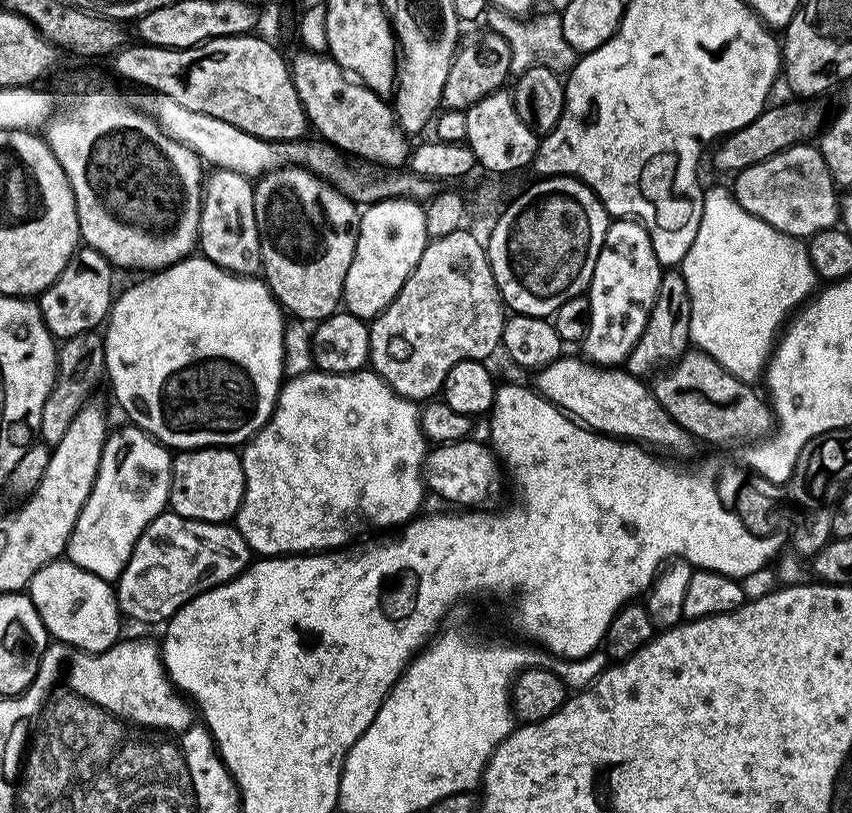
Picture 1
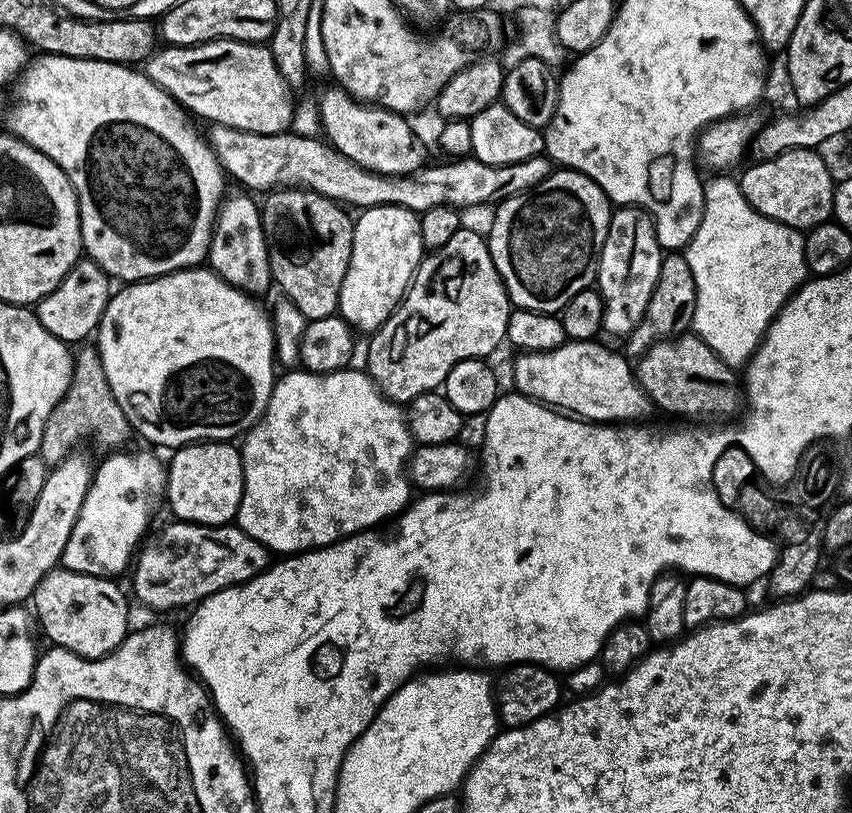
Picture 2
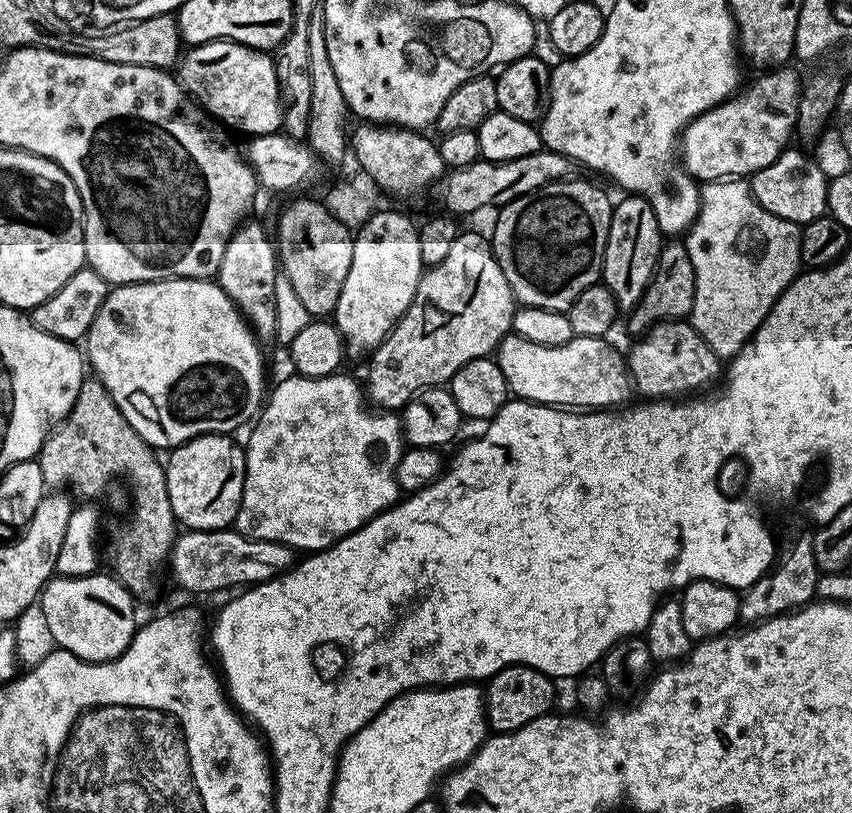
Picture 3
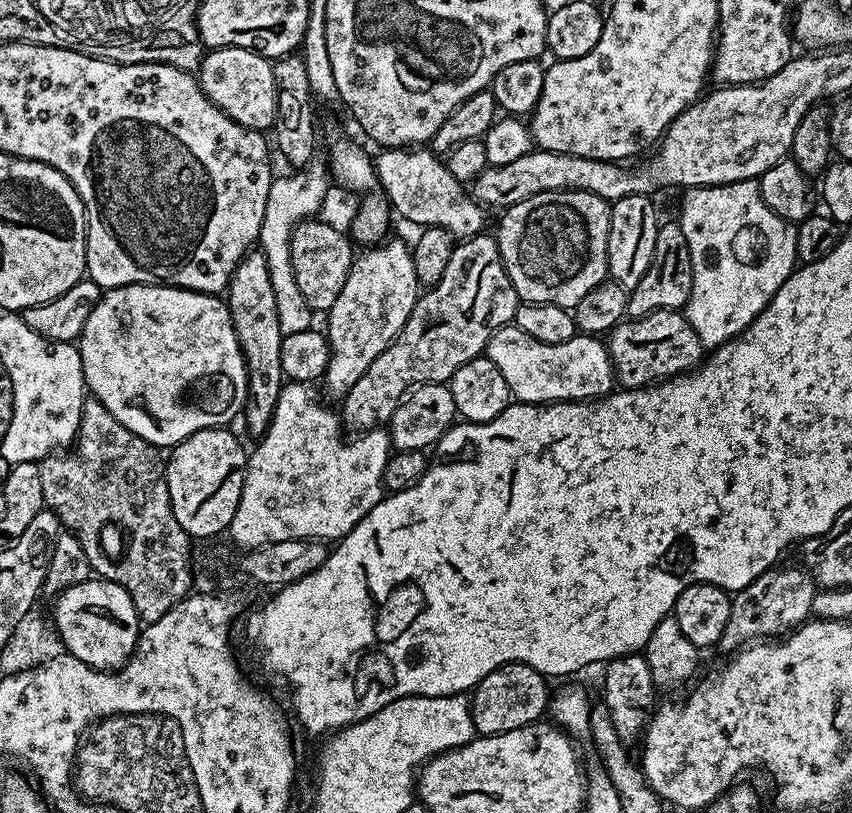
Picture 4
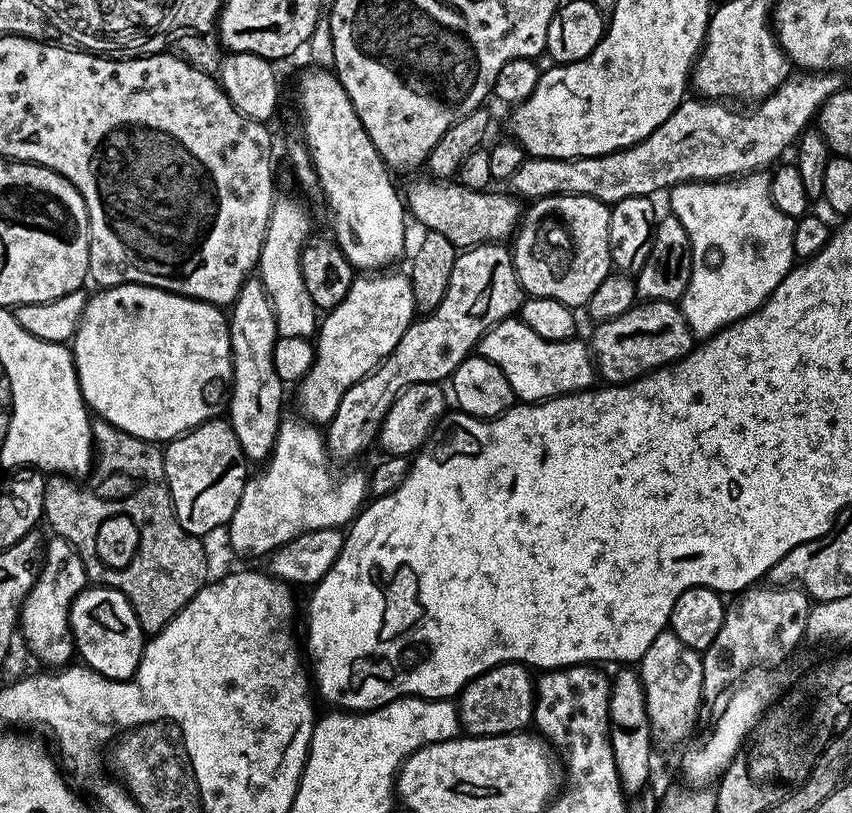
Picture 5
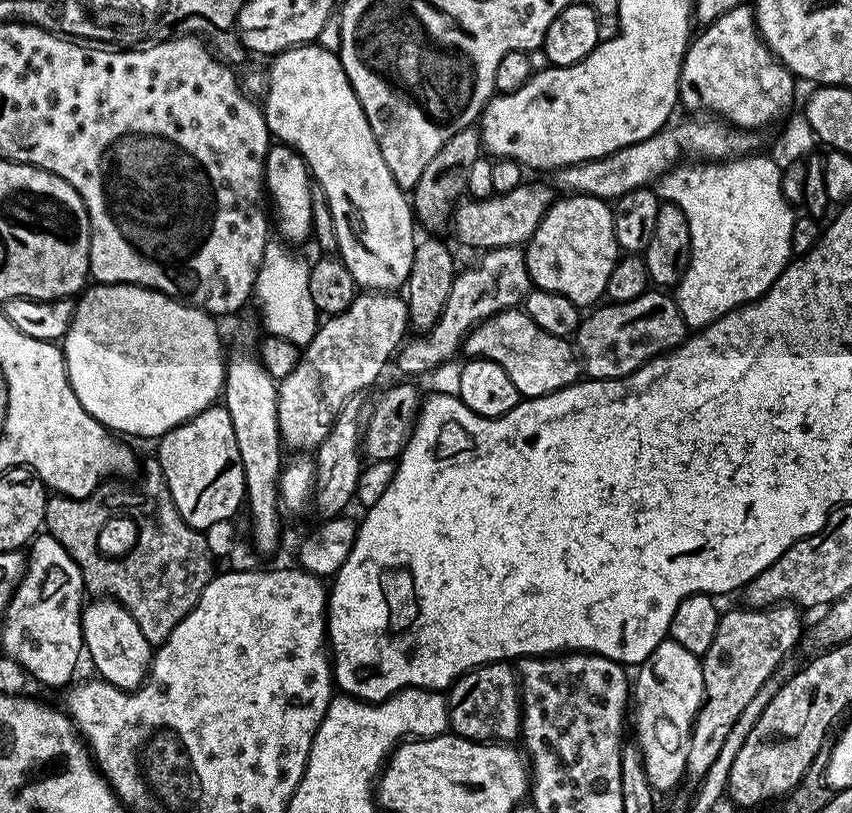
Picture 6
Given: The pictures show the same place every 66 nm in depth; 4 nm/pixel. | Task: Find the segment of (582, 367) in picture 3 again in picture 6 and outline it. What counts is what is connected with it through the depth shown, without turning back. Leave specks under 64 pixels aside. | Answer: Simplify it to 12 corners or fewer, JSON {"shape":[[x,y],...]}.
{"shape":[[519,307],[464,337],[468,358],[498,362],[524,398],[577,383],[573,341]]}

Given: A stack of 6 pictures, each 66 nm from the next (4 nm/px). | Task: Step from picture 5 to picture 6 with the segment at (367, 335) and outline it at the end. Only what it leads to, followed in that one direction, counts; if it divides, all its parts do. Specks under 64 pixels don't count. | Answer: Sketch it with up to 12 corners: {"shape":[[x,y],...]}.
{"shape":[[400,294],[329,316],[278,384],[289,449],[314,450],[409,331]]}

